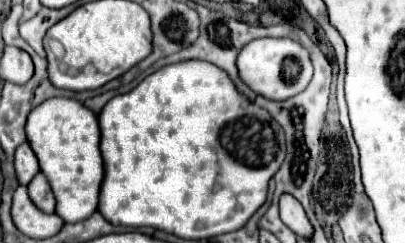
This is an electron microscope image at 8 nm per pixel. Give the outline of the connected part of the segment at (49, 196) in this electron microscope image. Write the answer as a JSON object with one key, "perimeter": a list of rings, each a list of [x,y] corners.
{"perimeter":[[[40,172],[34,176],[34,180],[28,184],[28,192],[32,196],[32,202],[42,210],[42,212],[54,212],[56,210],[56,198],[52,188],[48,186],[46,176]]]}

